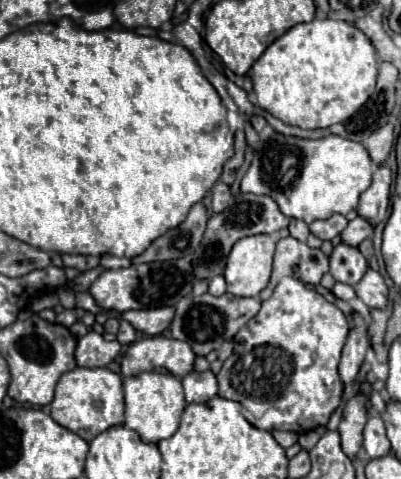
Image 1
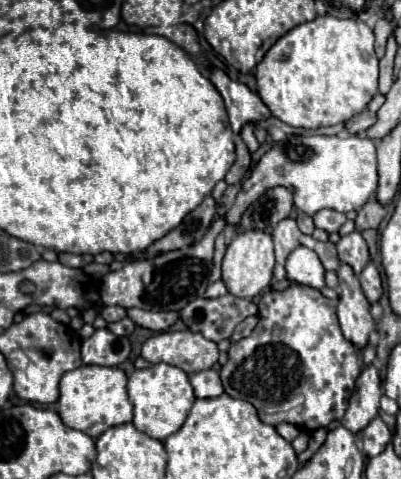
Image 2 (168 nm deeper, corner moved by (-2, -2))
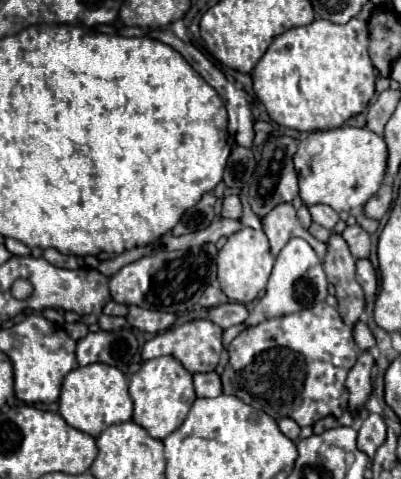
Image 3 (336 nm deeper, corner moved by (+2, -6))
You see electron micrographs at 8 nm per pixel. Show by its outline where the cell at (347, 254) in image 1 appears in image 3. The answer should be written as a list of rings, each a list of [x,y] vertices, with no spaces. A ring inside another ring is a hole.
[[[360,224],[348,226],[342,232],[342,236],[348,242],[354,258],[368,258],[368,254],[370,254],[370,234],[366,230],[362,230]]]

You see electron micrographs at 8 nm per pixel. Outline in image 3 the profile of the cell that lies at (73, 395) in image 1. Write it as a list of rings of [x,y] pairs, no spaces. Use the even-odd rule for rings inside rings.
[[[102,362],[72,370],[62,384],[60,414],[70,426],[88,432],[94,438],[112,424],[132,420],[132,398],[128,394],[128,380],[124,372]]]

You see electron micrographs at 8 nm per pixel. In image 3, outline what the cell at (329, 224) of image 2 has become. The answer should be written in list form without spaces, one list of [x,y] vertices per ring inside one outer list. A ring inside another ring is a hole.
[[[314,204],[314,206],[310,206],[310,214],[312,214],[312,220],[314,220],[316,224],[328,228],[330,232],[332,232],[332,228],[336,226],[336,222],[340,220],[340,218],[338,218],[338,212],[332,210],[332,208],[326,206],[326,204]]]

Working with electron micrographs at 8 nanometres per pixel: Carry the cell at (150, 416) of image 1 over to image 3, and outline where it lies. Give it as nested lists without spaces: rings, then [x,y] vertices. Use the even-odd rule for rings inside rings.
[[[160,356],[154,360],[146,360],[140,370],[130,378],[130,398],[134,402],[132,420],[140,424],[152,438],[166,438],[180,422],[184,422],[192,402],[196,400],[192,374],[174,358]]]

